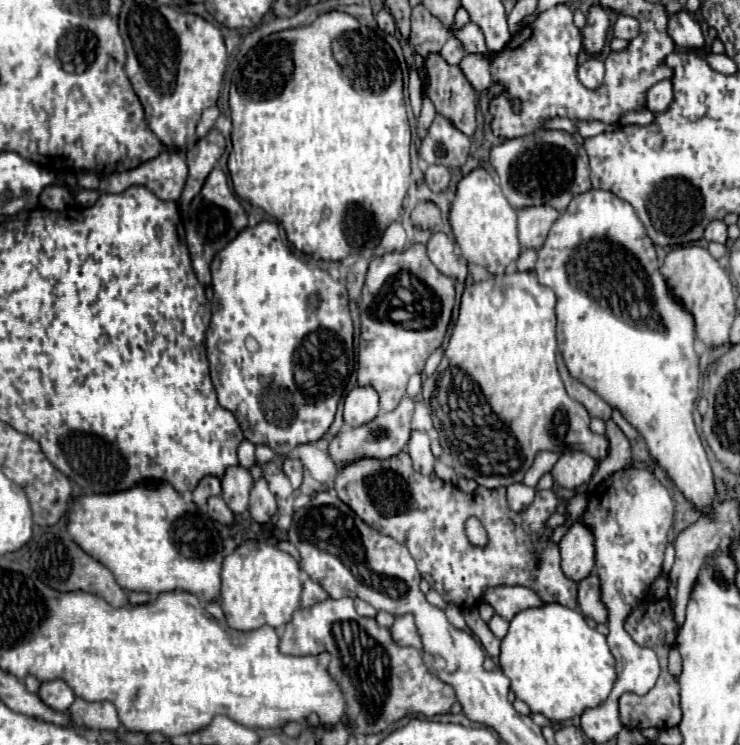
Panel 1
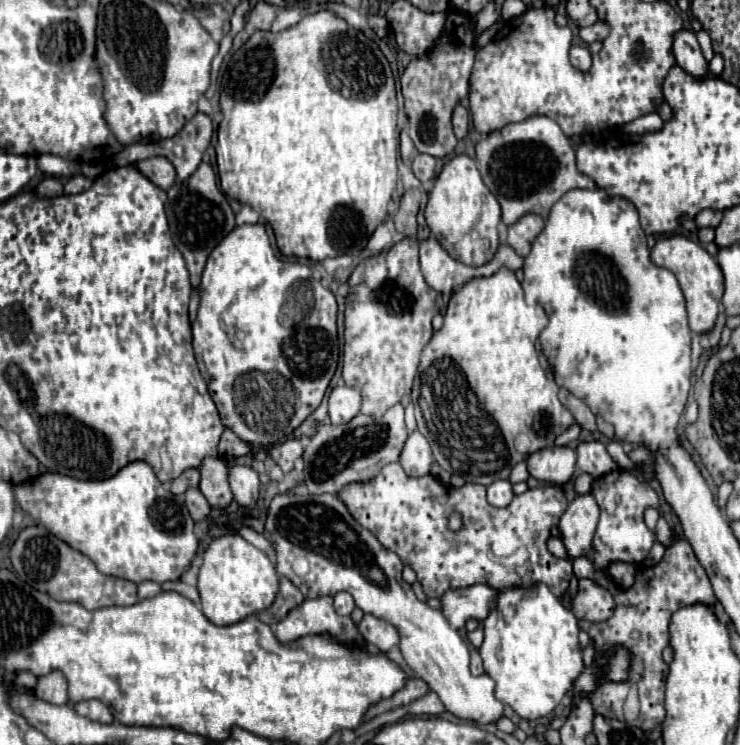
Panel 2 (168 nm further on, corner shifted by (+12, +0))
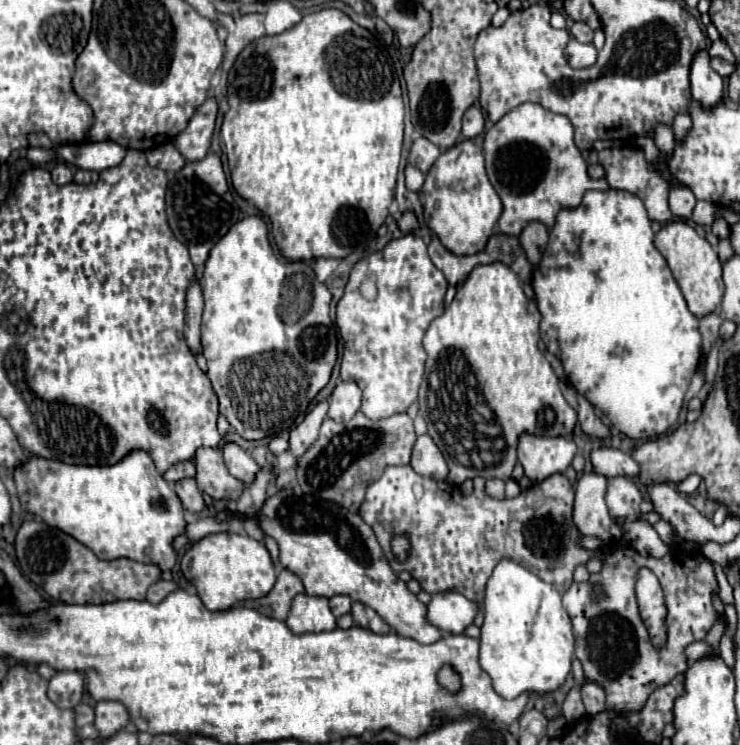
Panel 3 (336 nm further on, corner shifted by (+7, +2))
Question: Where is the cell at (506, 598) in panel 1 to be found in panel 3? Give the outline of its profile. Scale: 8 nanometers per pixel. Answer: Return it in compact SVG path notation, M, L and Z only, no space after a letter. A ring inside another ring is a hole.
M457 592L433 594L427 604L427 622L443 634L461 634L473 622L475 614L477 604Z

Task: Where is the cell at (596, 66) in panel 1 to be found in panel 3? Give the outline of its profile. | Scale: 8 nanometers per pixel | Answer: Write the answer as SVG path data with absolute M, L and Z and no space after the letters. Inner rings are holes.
M571 38L565 46L565 56L571 68L587 68L597 60L597 50L593 44L581 44L575 38Z

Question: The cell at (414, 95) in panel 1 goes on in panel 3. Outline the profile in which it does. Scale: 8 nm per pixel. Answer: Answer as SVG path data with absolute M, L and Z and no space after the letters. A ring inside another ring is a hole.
M409 164L405 166L405 184L407 184L407 190L419 192L421 186L423 186L423 180L425 180L425 176L417 168L413 168Z

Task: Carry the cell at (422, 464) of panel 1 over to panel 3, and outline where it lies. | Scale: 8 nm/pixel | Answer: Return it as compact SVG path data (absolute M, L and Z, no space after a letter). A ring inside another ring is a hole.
M423 434L417 438L417 444L413 448L411 456L411 468L427 478L433 480L445 480L449 474L449 466L437 448L437 444L429 438L429 434Z

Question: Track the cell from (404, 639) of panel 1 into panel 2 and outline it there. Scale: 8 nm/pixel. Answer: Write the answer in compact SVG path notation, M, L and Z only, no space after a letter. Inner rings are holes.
M364 614L362 622L360 622L360 634L366 638L368 644L376 646L382 652L388 652L392 646L396 646L400 642L396 628L390 622L380 620L372 614Z

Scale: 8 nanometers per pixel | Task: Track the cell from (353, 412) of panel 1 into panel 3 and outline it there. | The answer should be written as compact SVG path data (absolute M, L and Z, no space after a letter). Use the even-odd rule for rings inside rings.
M339 382L331 394L327 416L335 422L349 422L361 408L361 390L355 382Z

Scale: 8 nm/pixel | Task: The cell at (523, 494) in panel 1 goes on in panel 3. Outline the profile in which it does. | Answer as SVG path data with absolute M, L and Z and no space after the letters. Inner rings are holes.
M499 478L487 480L487 484L485 484L485 492L487 492L491 498L503 500L503 498L505 498L505 482L499 480Z

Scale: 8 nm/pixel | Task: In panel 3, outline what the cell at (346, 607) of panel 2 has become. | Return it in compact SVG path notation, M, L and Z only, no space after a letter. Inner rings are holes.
M331 596L329 598L329 608L335 616L347 614L351 610L351 598L349 596Z

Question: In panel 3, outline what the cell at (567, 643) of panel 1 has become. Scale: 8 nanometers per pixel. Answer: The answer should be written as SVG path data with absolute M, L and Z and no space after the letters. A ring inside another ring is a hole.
M503 558L485 588L483 598L483 626L479 636L479 664L481 668L491 676L493 688L503 698L517 698L521 692L529 690L535 694L547 694L557 690L569 670L571 670L571 658L575 650L575 636L571 630L571 620L567 610L561 606L561 594L555 590L555 586L543 582L539 576L523 568L521 564Z

